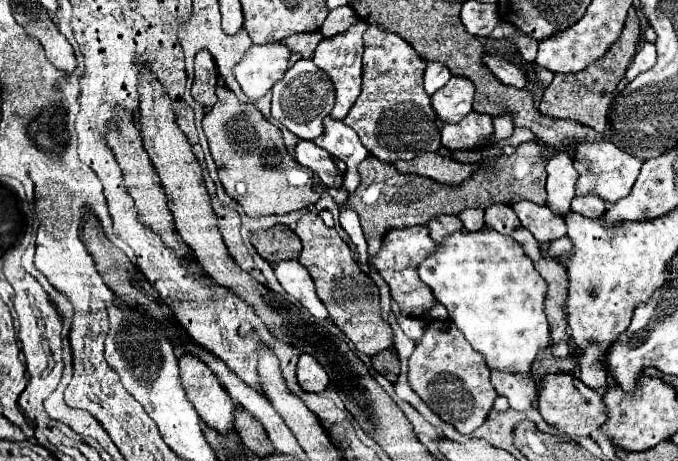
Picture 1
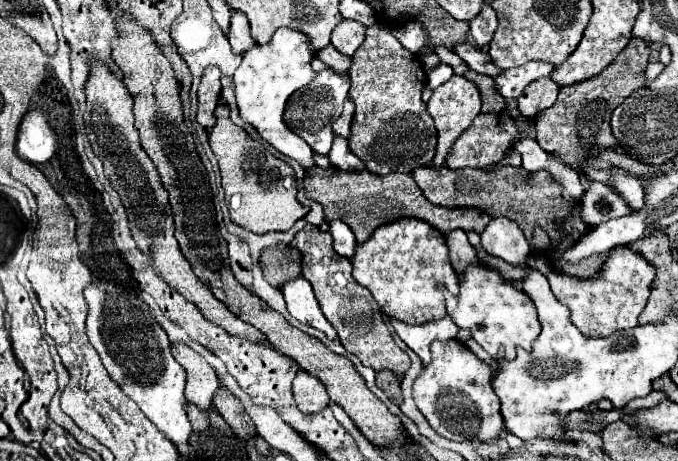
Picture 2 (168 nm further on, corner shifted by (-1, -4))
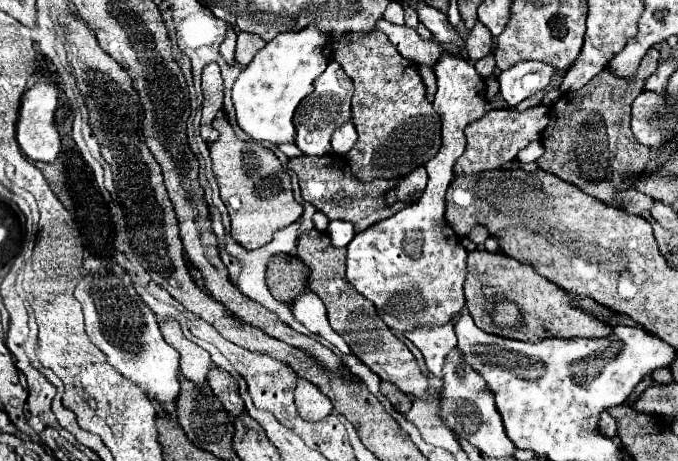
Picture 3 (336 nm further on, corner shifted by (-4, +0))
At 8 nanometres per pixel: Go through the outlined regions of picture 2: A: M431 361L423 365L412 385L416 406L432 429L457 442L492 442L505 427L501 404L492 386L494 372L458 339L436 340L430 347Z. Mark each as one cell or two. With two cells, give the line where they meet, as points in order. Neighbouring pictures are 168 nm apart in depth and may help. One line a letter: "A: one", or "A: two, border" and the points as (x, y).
A: one

